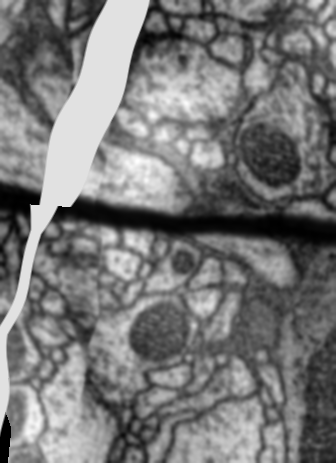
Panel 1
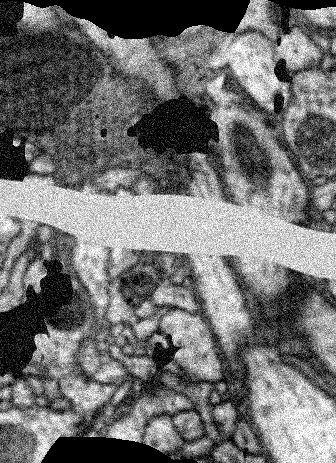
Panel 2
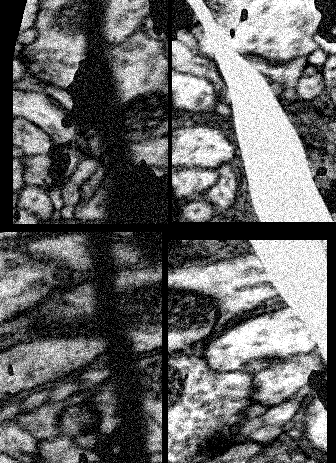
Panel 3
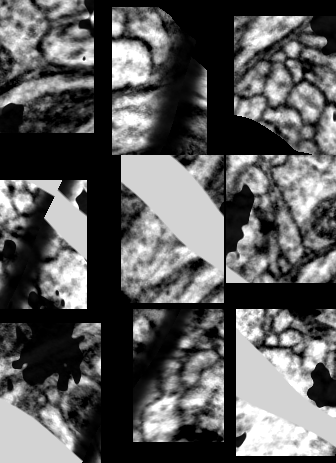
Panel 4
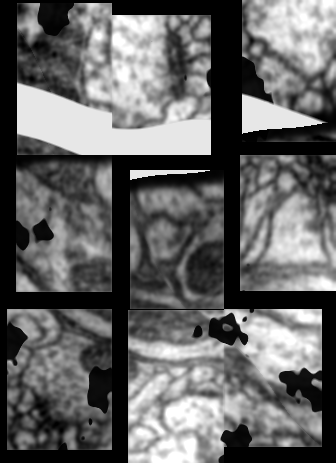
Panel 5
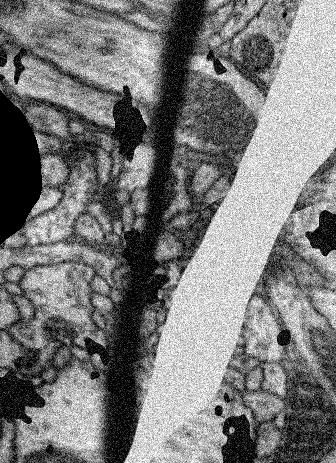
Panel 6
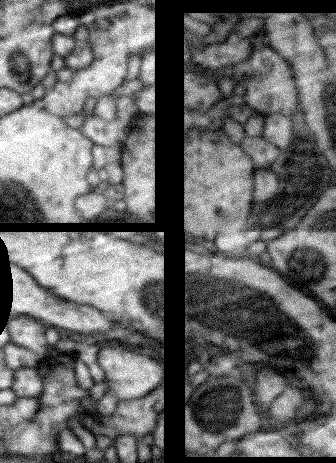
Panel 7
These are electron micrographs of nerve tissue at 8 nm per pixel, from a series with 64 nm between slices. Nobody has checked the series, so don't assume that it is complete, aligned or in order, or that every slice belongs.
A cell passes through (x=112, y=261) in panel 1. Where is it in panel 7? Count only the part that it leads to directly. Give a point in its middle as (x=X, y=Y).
(x=125, y=447)

